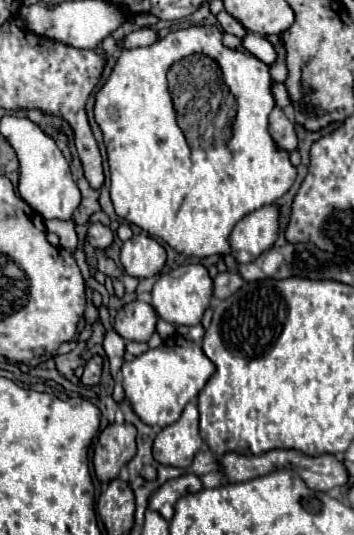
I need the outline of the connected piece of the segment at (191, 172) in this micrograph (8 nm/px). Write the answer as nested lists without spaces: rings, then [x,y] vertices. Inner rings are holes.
[[[209,25],[209,27],[179,29],[179,31],[171,31],[167,37],[159,39],[149,47],[123,49],[107,83],[95,97],[95,119],[103,131],[103,141],[107,147],[107,159],[111,169],[111,201],[115,205],[115,213],[121,219],[127,219],[129,223],[135,223],[149,235],[163,239],[177,253],[191,257],[229,255],[231,253],[229,235],[237,225],[237,221],[241,221],[245,215],[253,213],[255,209],[277,201],[283,193],[289,191],[297,175],[295,167],[289,161],[289,153],[281,151],[267,131],[267,117],[273,107],[275,101],[271,95],[269,67],[249,53],[227,49],[221,43],[219,27]],[[195,53],[207,55],[221,67],[223,81],[237,99],[233,135],[227,143],[227,149],[231,151],[231,161],[219,169],[207,167],[207,163],[203,167],[193,163],[191,147],[187,145],[185,135],[177,125],[177,115],[167,87],[169,67],[175,61]]]

